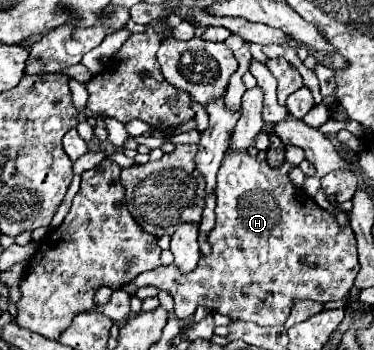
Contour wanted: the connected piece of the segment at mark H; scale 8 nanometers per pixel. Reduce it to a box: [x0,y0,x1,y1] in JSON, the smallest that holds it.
[122,148,358,326]

